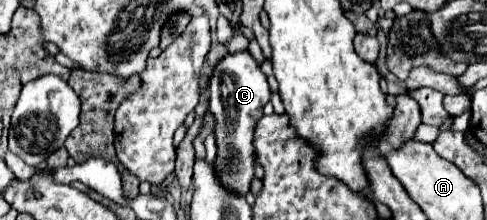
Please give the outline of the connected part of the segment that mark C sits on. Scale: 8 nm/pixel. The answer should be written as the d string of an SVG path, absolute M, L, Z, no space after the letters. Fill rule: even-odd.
M241 51L235 55L227 55L215 67L209 93L209 113L215 117L217 139L217 159L213 163L215 173L227 191L245 197L251 189L251 181L255 179L257 153L253 147L253 129L257 121L263 117L263 107L271 97L267 77L259 69L259 65L253 63L253 57L247 51Z

